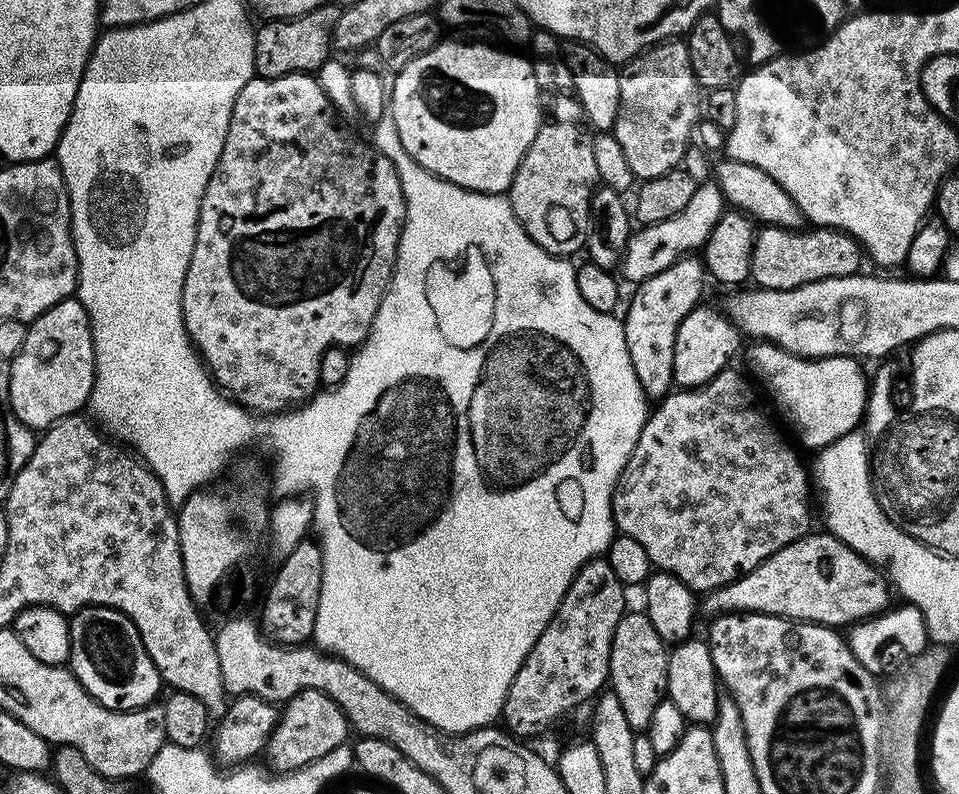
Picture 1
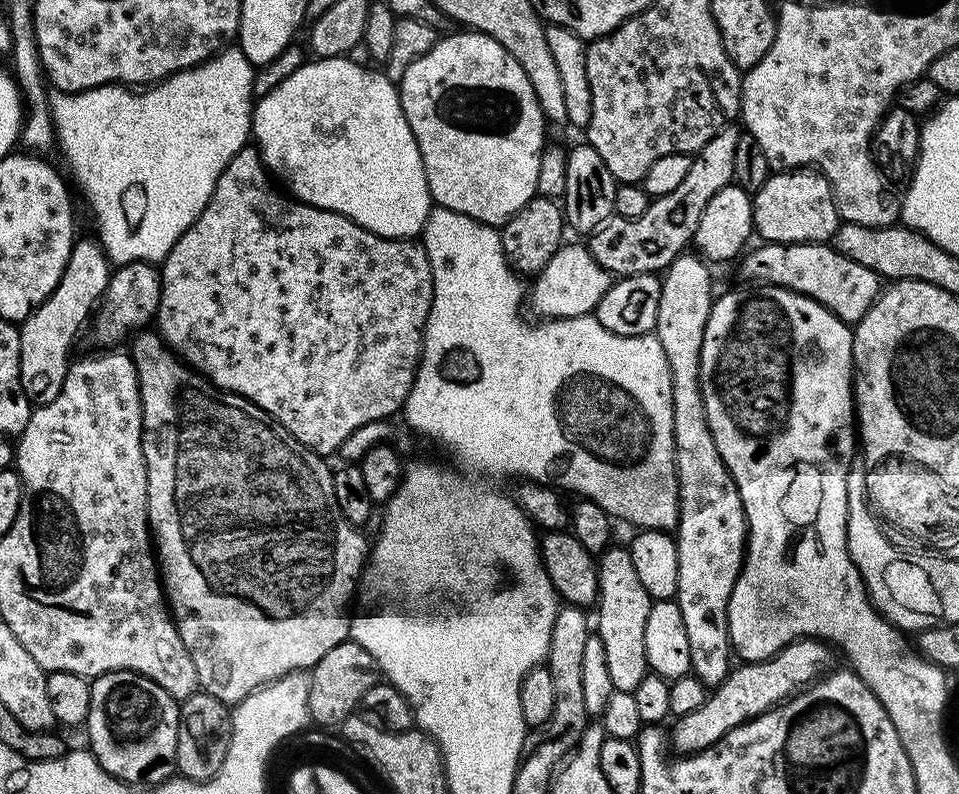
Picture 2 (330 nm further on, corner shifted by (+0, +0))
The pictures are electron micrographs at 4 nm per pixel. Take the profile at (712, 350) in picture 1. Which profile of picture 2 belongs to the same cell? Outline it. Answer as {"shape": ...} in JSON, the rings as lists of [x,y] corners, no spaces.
{"shape":[[[764,242],[759,246],[761,248],[753,247],[739,261],[741,270],[752,279],[749,281],[779,284],[781,288],[789,288],[798,294],[814,298],[814,302],[826,306],[826,310],[833,312],[843,324],[855,326],[864,317],[866,310],[870,310],[870,306],[882,291],[882,277],[878,273],[874,270],[866,270],[866,266],[846,258],[846,254],[842,254],[831,243]]]}

